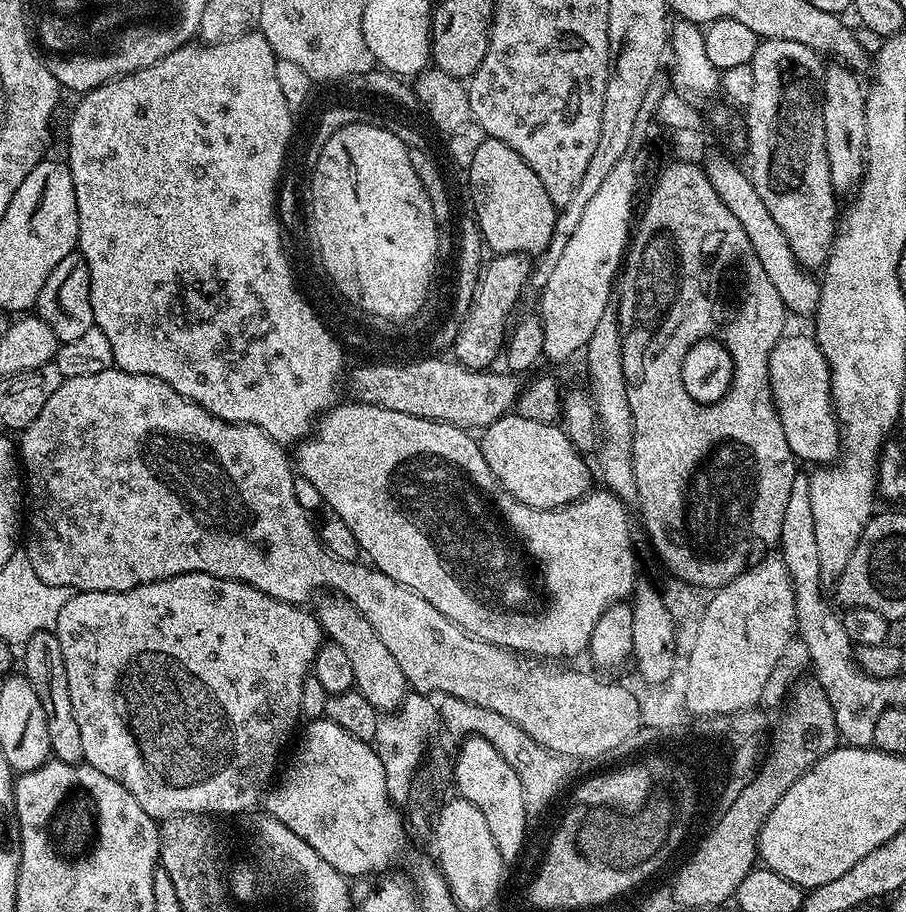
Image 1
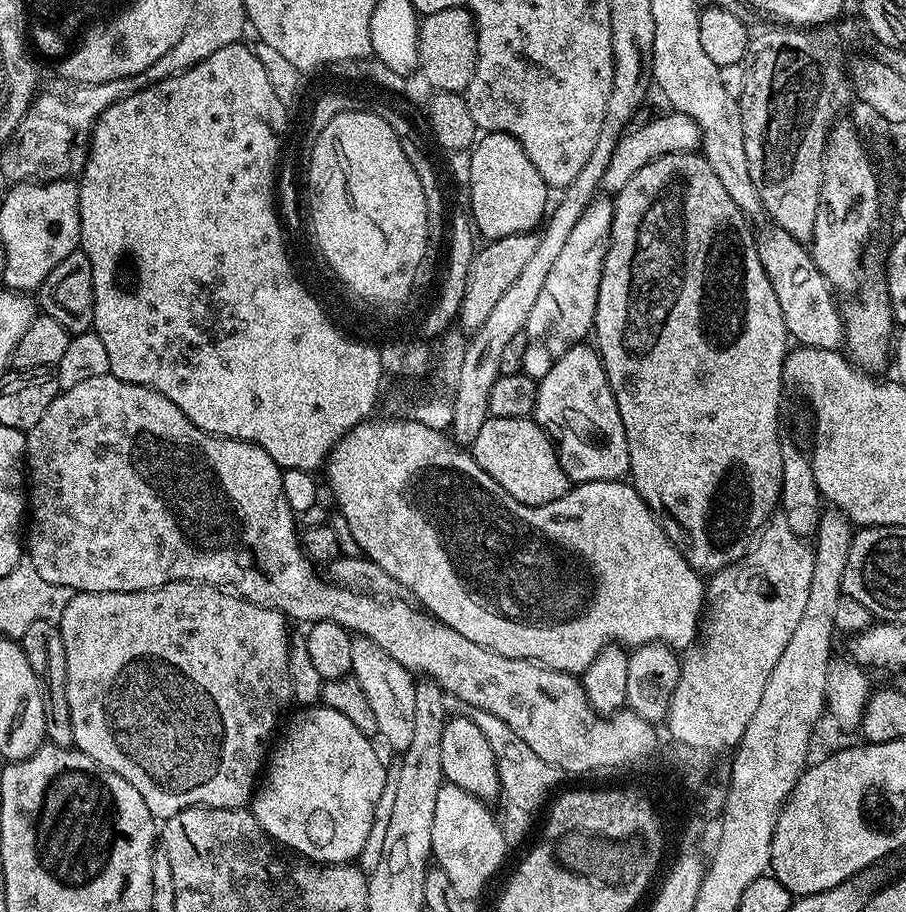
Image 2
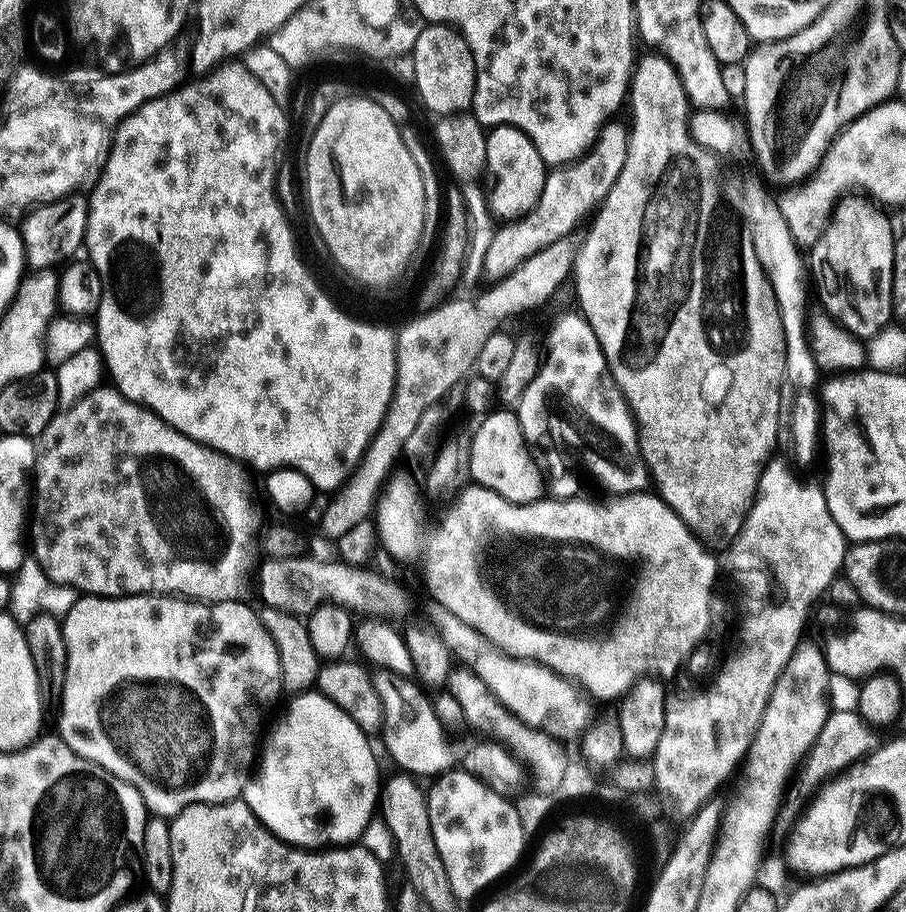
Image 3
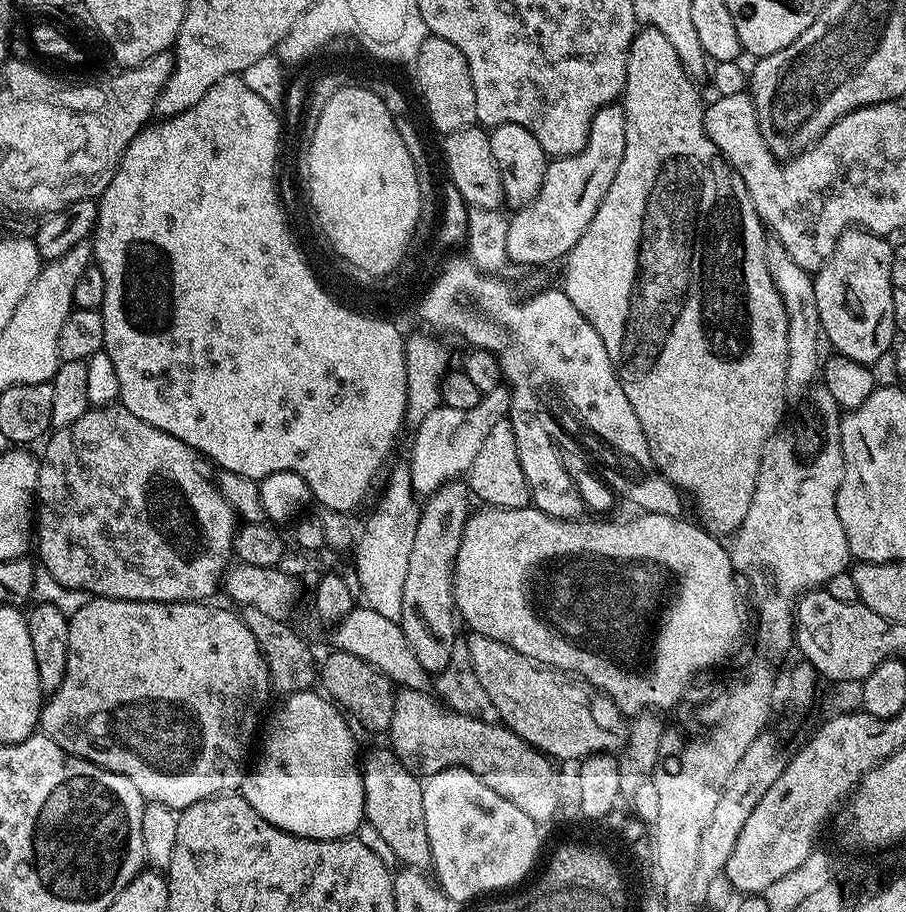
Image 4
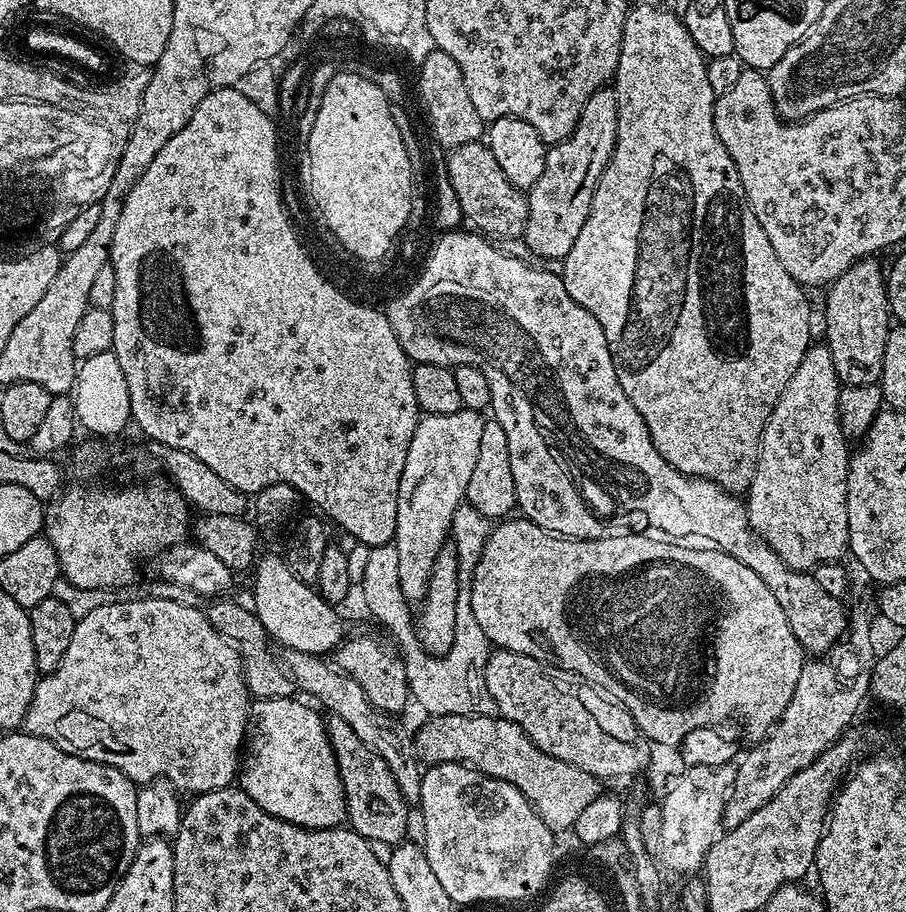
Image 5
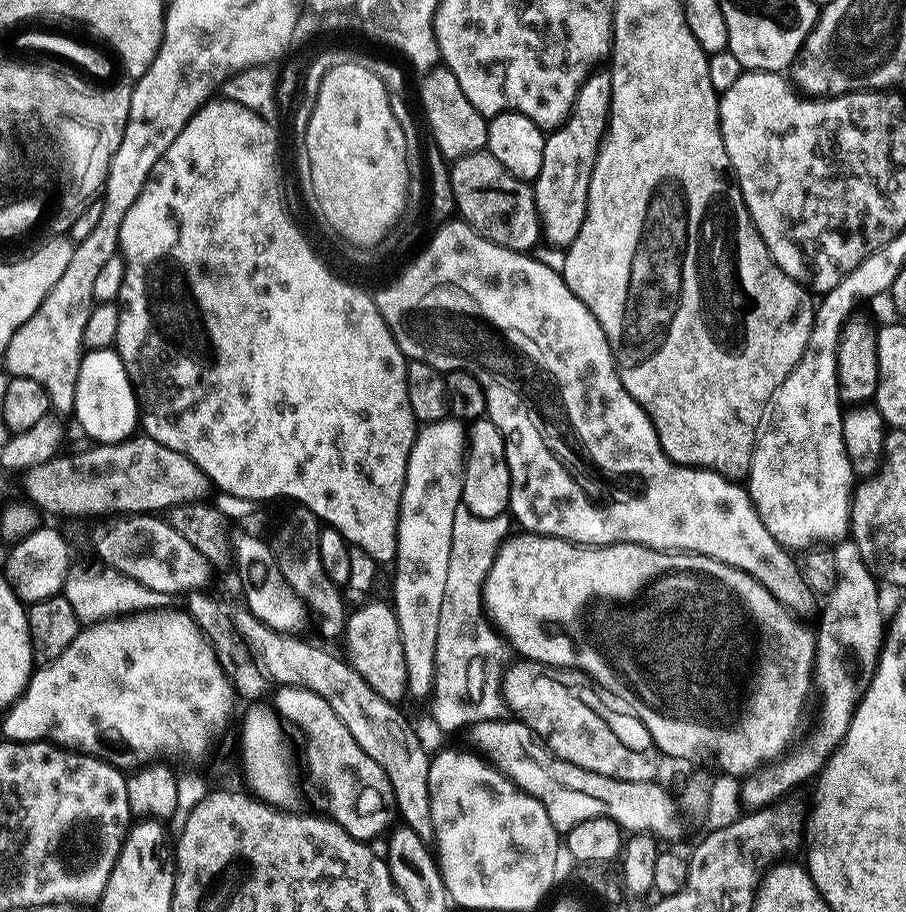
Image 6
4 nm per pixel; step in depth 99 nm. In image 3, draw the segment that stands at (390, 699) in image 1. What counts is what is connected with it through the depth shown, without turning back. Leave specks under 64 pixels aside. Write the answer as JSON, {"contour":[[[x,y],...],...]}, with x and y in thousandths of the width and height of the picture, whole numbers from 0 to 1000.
{"contour":[[[412,736],[411,747],[422,770],[422,808],[424,807],[424,816],[428,819],[434,836],[442,841],[438,843],[459,853],[480,853],[486,848],[496,845],[500,841],[499,820],[490,808],[493,807],[492,800],[481,786],[478,769],[472,769],[474,760],[458,745],[442,741],[438,737]]]}

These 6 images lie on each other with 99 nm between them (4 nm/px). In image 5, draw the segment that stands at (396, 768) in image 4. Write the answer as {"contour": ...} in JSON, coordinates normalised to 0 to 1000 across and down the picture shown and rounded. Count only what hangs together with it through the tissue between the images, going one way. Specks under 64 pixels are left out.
{"contour":[[[369,792],[363,795],[364,822],[371,828],[373,855],[380,863],[380,878],[384,886],[383,902],[389,911],[403,921],[428,923],[434,928],[443,924],[450,912],[450,889],[453,883],[439,866],[439,857],[435,849],[430,849],[430,840],[417,831],[386,800],[386,796]]]}

